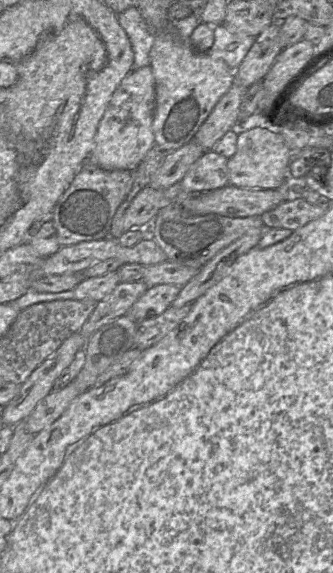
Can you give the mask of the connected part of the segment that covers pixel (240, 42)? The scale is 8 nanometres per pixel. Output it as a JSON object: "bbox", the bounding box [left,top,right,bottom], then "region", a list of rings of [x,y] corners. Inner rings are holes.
{"bbox":[206,24,256,71],"region":[[[223,24],[214,26],[214,42],[206,52],[213,59],[223,60],[232,71],[236,71],[256,37],[243,32],[230,32]]]}

